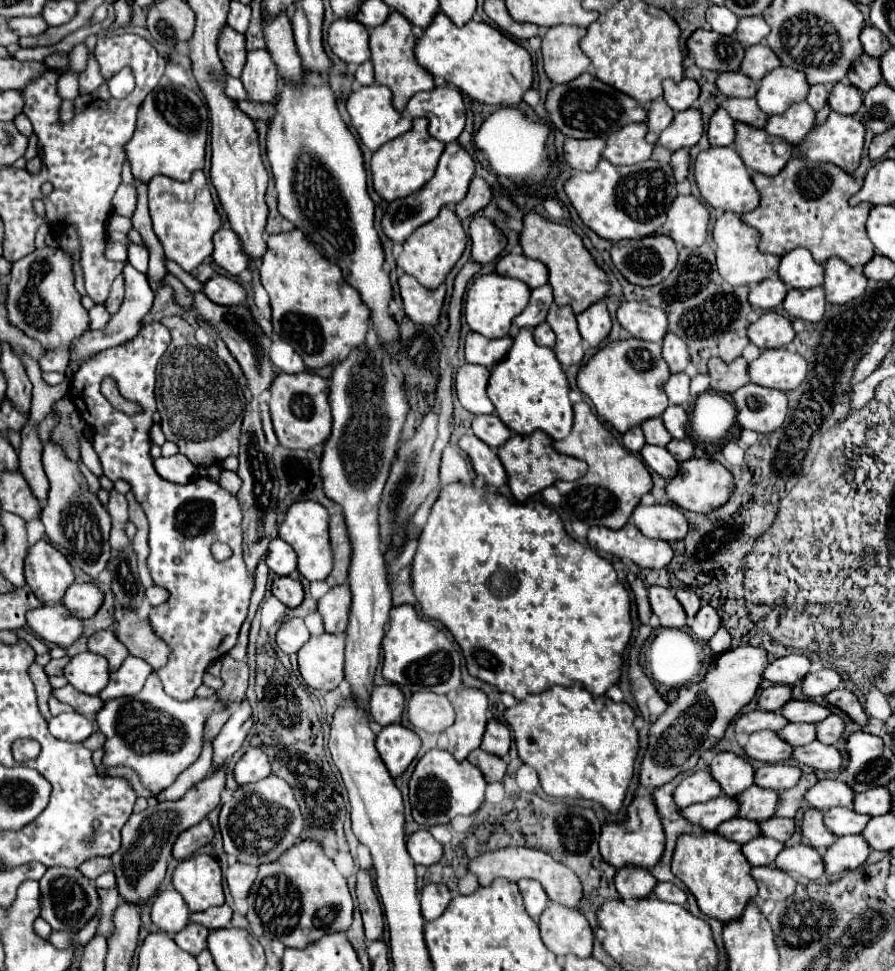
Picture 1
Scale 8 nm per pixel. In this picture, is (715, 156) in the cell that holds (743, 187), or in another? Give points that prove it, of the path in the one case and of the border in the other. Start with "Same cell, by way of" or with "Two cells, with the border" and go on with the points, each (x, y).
Same cell, by way of (716, 167)

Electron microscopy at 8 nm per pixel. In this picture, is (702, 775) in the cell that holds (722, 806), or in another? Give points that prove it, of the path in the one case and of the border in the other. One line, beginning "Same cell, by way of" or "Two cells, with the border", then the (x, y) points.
Two cells, with the border (681, 810), (685, 809), (686, 807), (689, 807), (690, 805), (706, 803), (706, 801), (715, 799), (716, 797), (719, 797), (722, 794)

